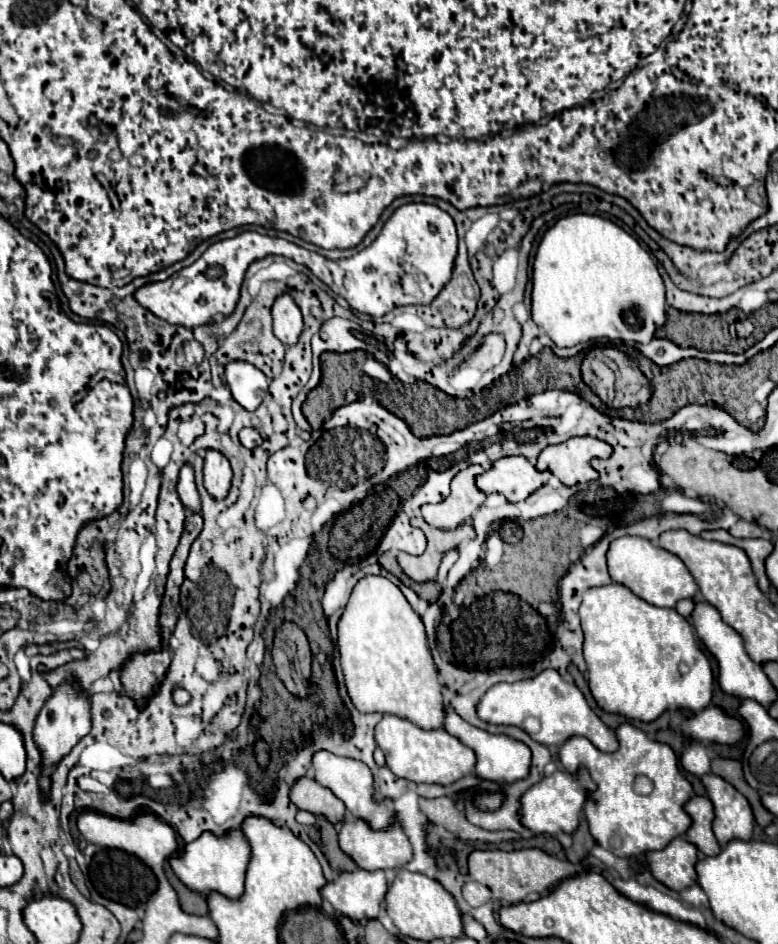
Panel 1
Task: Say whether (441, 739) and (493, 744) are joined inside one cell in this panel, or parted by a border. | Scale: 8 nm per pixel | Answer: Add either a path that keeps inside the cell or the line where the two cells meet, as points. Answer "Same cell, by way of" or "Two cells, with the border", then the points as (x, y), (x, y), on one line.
Two cells, with the border (443, 728), (450, 735), (456, 737), (458, 741), (471, 747), (472, 751), (476, 754), (476, 766), (474, 767), (473, 774)

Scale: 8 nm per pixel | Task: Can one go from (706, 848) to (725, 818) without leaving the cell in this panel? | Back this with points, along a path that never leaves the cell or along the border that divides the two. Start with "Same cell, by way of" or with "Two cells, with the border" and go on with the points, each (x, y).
Two cells, with the border (707, 796), (714, 806), (715, 819), (712, 823), (712, 829), (721, 848)

